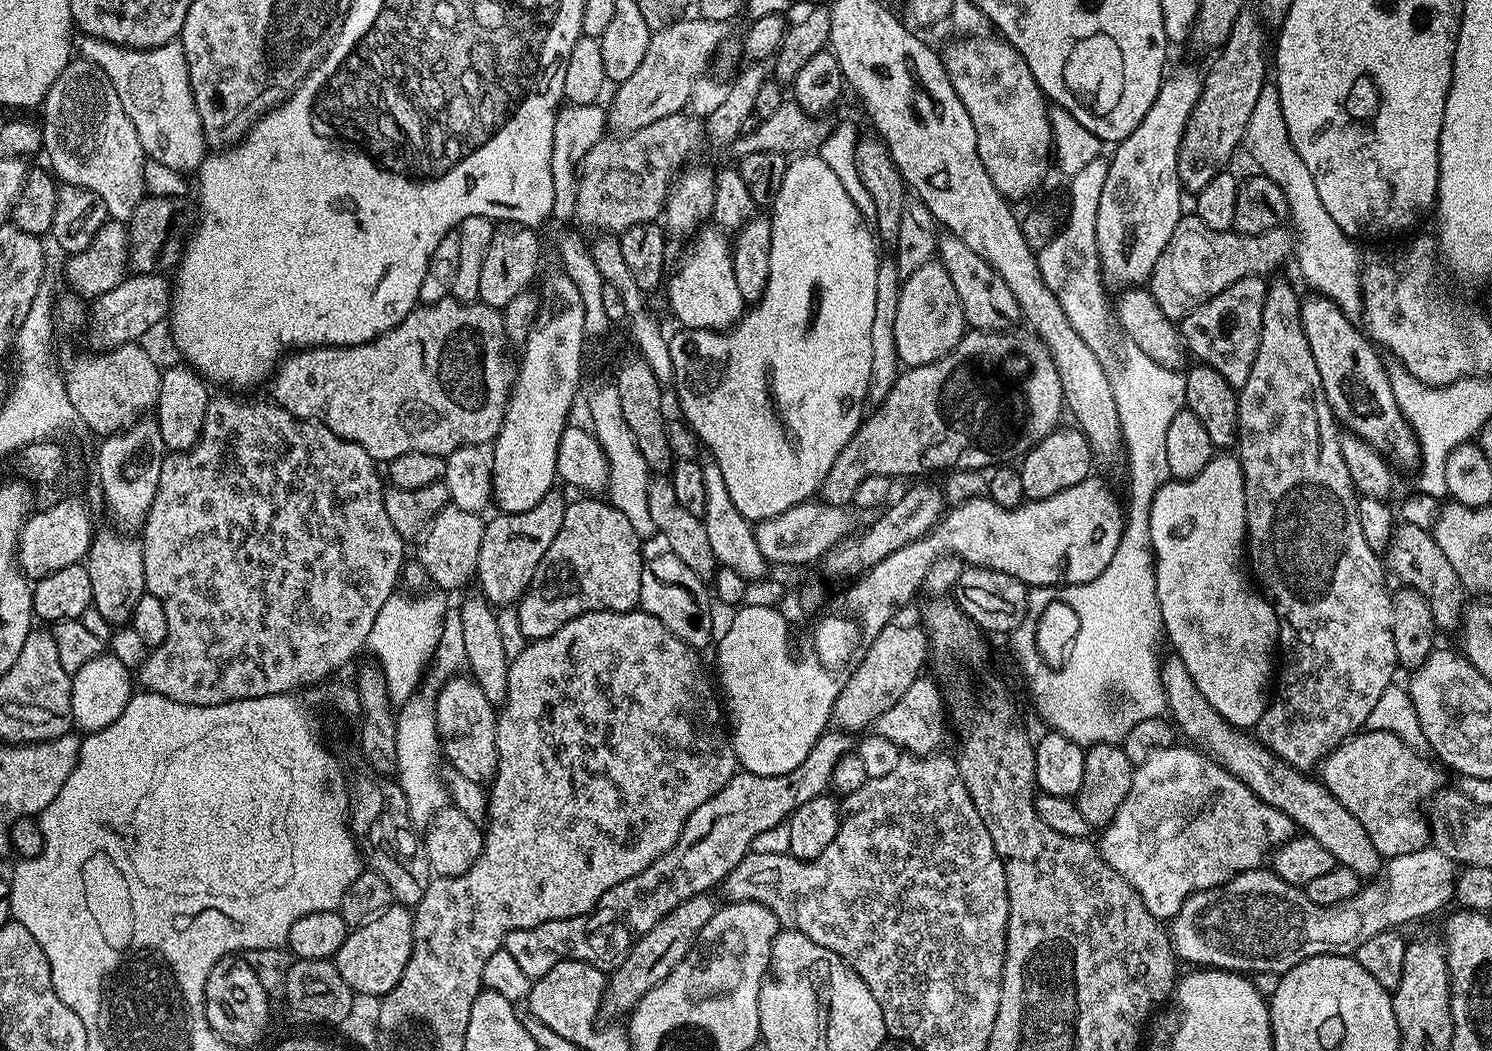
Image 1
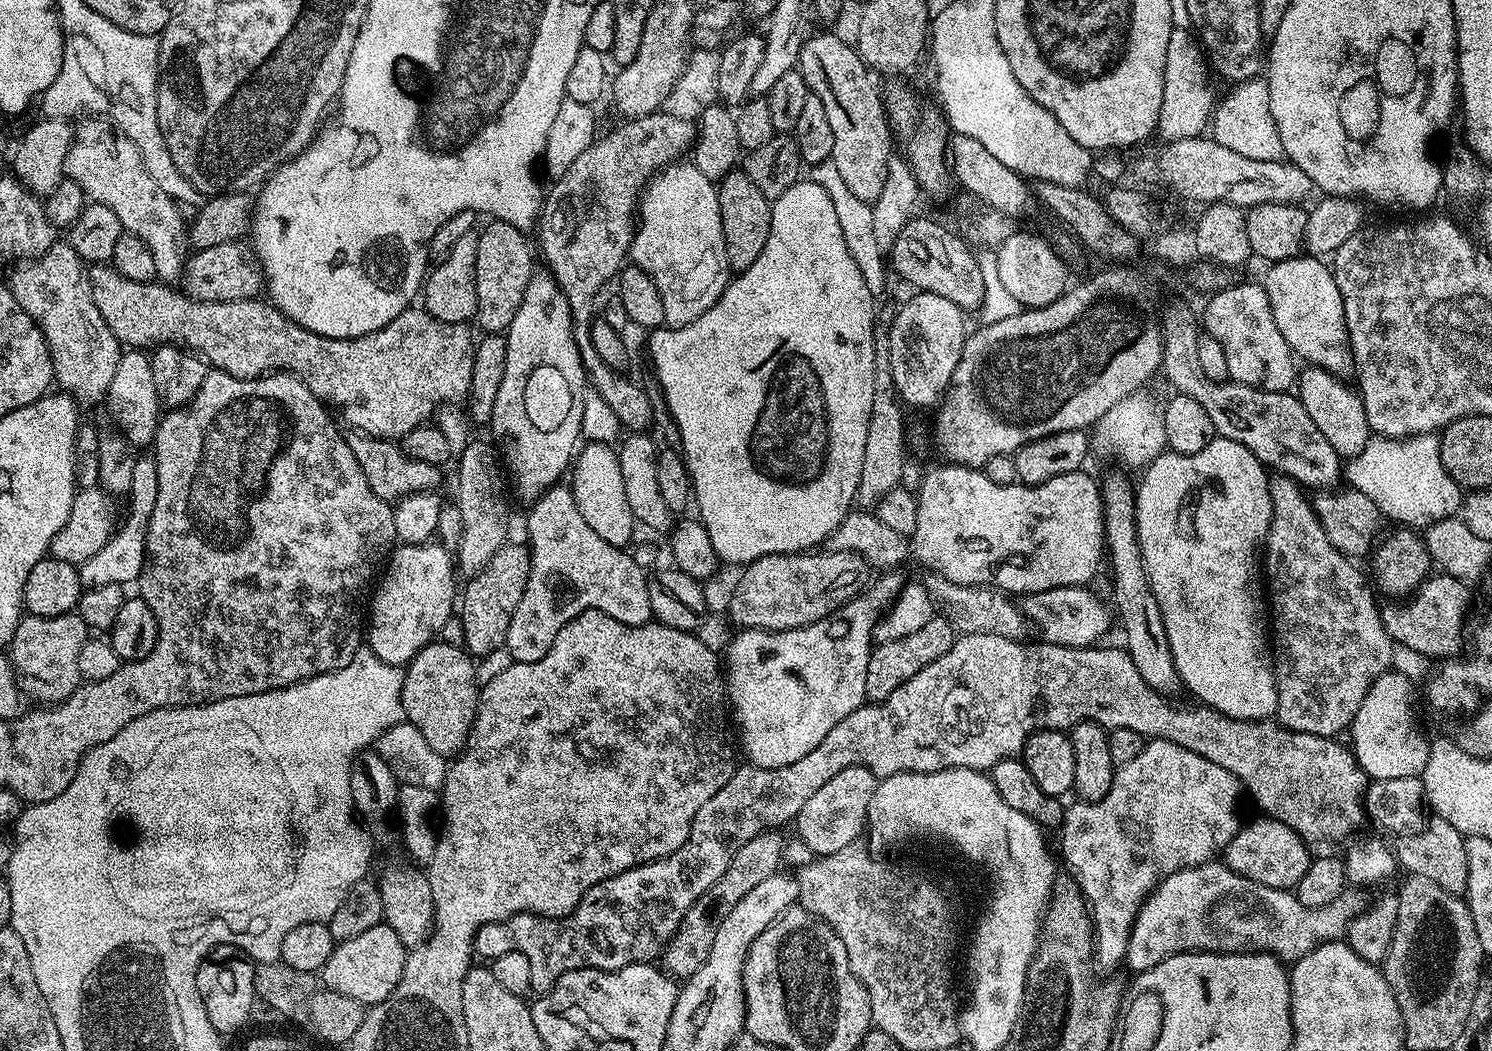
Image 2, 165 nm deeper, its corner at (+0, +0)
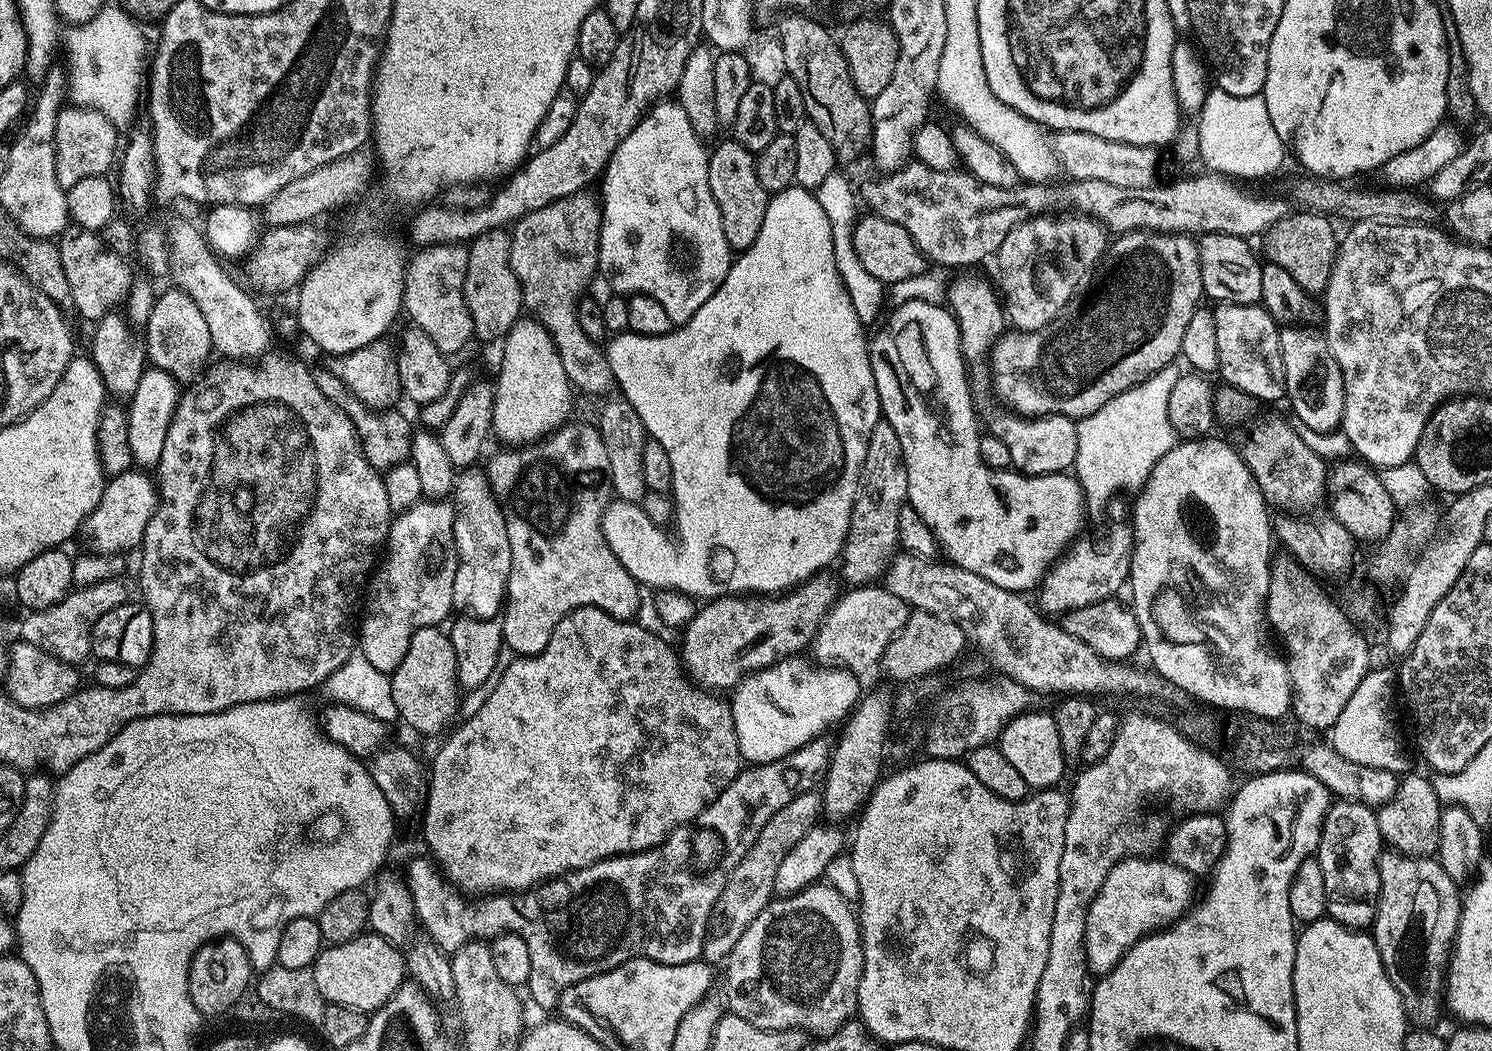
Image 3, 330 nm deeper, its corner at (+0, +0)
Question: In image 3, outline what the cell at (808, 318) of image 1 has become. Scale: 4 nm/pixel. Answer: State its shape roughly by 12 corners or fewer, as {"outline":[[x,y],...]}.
{"outline":[[818,198],[607,341],[674,470],[637,584],[784,594],[844,550],[882,418]]}

